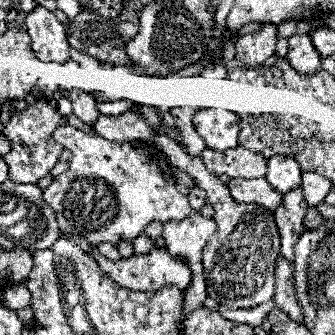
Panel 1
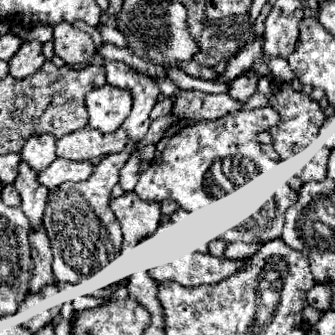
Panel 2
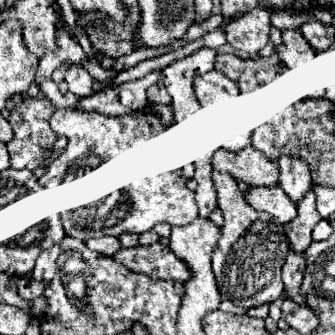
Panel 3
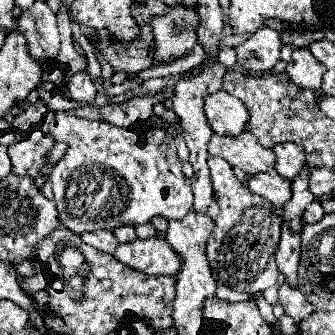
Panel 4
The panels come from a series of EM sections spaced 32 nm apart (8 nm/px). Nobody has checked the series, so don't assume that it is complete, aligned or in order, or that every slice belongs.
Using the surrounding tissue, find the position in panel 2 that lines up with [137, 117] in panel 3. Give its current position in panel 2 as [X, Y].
[184, 125]

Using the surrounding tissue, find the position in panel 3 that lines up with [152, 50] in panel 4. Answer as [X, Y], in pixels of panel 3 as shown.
[144, 32]

